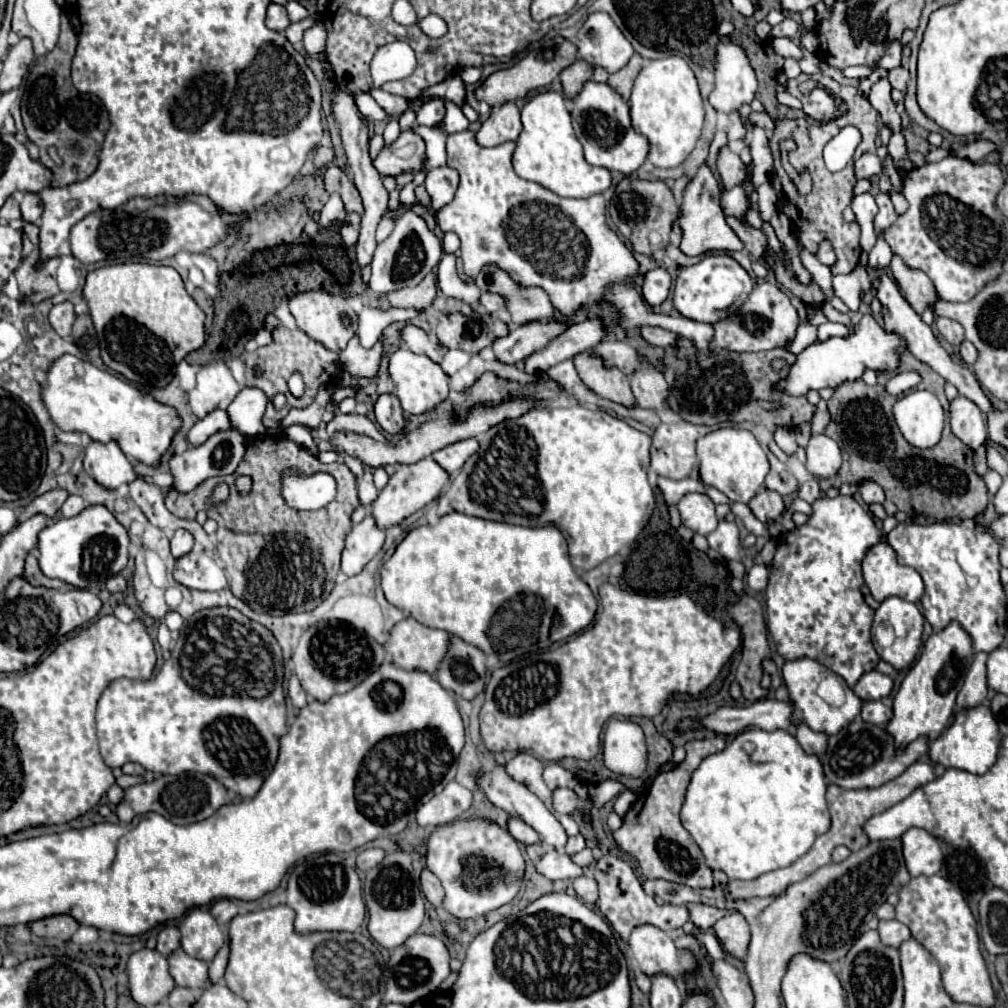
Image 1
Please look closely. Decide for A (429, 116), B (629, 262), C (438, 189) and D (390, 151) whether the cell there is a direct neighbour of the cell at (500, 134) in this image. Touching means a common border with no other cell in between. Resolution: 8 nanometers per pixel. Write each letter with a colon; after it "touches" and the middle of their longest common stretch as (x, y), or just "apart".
A: apart
B: touches (491, 146)
C: apart
D: apart

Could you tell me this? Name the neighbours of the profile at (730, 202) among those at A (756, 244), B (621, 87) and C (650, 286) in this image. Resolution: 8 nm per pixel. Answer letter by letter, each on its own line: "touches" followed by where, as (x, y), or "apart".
A: touches (735, 216)
B: apart
C: apart

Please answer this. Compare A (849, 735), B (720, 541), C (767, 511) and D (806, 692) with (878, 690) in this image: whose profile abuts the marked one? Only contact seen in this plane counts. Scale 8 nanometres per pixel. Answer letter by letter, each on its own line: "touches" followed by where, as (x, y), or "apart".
A: apart
B: apart
C: apart
D: touches (856, 695)

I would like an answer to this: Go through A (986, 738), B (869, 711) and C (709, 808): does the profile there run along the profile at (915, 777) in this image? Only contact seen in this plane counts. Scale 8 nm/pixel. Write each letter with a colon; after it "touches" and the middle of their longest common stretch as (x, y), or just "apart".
A: touches (930, 762)
B: apart
C: touches (803, 854)

